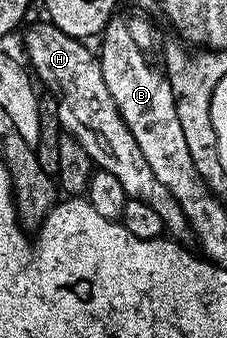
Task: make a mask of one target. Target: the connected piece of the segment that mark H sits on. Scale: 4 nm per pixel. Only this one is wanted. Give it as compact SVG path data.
M52 21L37 23L26 35L23 35L23 48L27 54L27 63L33 66L33 71L42 79L46 88L52 89L60 98L64 110L81 127L86 127L93 135L101 138L103 146L109 150L109 160L103 163L104 170L115 173L119 183L123 185L126 195L131 199L147 201L159 217L163 217L166 228L174 236L190 230L189 221L185 217L184 209L177 203L168 187L152 172L151 165L143 155L143 149L136 144L131 129L124 123L107 84L101 72L98 56L88 51L82 40L63 33Z

